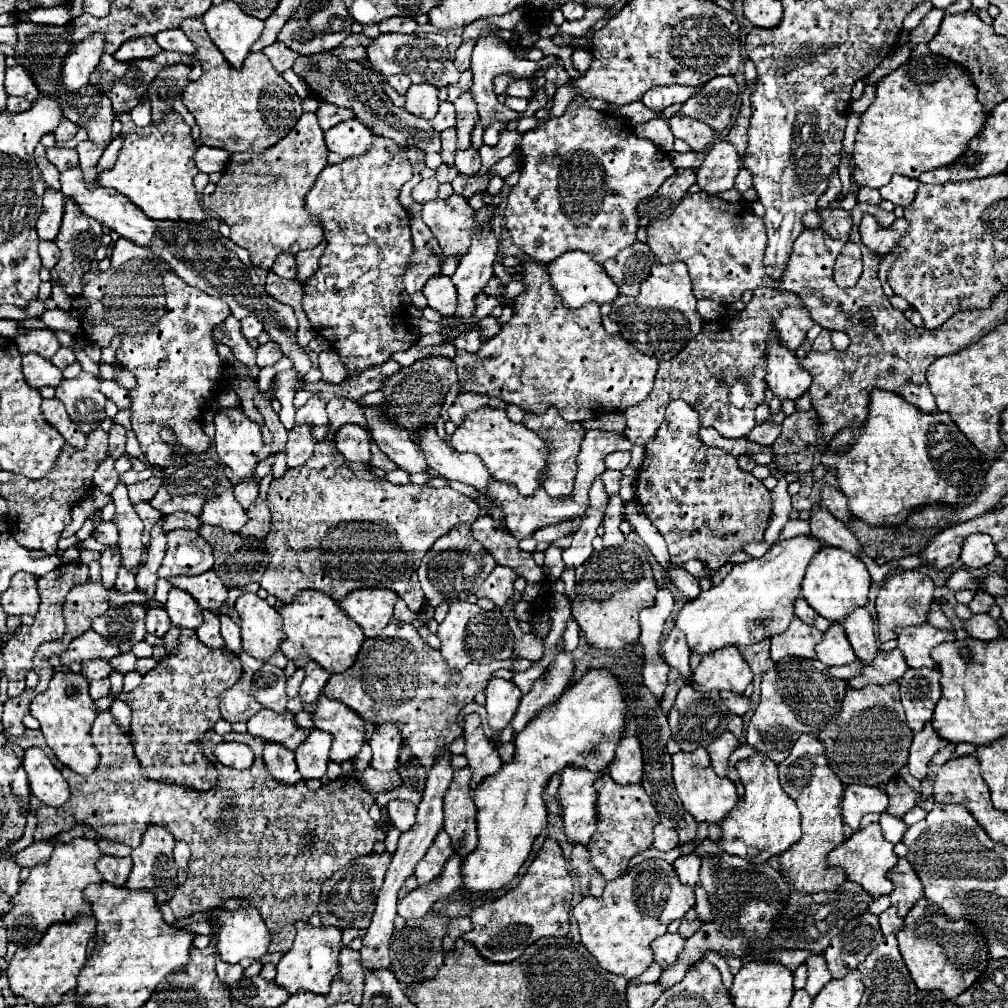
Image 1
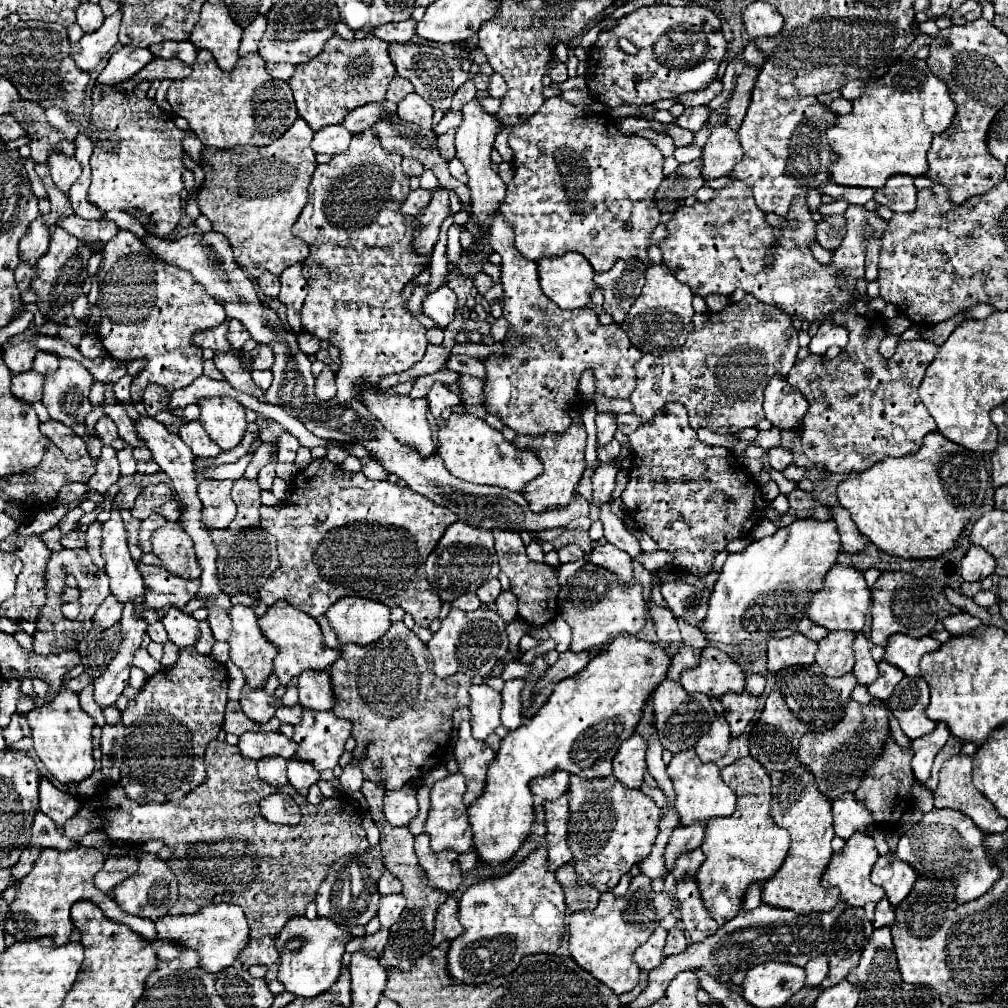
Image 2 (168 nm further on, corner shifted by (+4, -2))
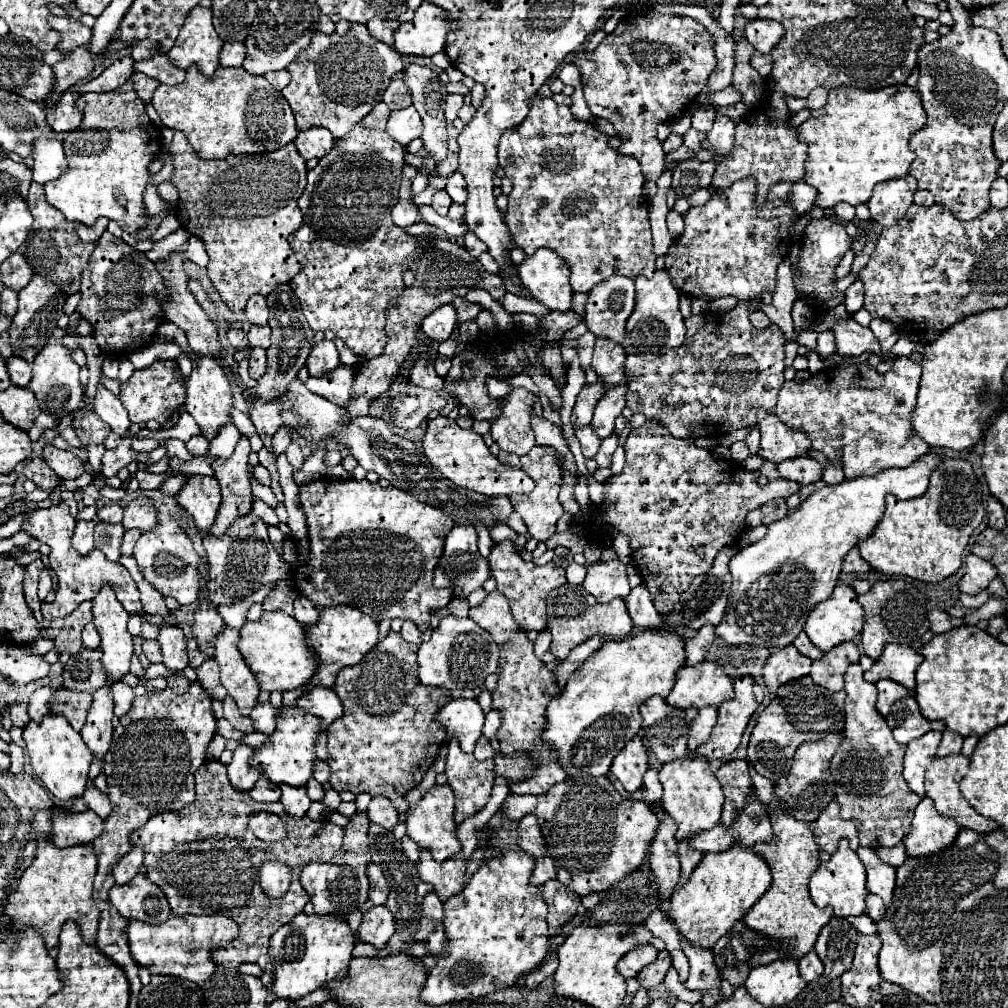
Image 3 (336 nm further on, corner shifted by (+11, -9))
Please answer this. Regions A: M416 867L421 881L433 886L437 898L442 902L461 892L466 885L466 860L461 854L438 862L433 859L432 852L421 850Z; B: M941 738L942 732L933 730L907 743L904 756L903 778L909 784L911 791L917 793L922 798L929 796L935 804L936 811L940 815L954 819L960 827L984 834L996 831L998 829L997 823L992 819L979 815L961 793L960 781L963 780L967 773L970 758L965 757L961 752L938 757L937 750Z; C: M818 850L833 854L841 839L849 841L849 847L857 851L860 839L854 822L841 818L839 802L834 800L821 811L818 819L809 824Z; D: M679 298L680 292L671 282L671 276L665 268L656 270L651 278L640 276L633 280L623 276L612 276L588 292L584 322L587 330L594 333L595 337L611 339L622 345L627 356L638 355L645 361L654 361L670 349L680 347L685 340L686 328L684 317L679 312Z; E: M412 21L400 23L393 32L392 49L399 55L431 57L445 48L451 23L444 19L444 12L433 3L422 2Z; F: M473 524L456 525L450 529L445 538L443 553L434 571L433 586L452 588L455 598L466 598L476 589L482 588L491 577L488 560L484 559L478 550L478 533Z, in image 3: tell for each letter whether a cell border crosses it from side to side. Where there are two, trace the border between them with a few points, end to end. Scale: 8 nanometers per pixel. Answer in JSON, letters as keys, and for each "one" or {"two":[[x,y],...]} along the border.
{"A":"one","B":{"two":[[936,755],[924,770],[923,788],[925,795]]},"C":"one","D":{"two":[[634,280],[633,310],[625,323],[625,337],[622,344]]},"E":"one","F":"one"}

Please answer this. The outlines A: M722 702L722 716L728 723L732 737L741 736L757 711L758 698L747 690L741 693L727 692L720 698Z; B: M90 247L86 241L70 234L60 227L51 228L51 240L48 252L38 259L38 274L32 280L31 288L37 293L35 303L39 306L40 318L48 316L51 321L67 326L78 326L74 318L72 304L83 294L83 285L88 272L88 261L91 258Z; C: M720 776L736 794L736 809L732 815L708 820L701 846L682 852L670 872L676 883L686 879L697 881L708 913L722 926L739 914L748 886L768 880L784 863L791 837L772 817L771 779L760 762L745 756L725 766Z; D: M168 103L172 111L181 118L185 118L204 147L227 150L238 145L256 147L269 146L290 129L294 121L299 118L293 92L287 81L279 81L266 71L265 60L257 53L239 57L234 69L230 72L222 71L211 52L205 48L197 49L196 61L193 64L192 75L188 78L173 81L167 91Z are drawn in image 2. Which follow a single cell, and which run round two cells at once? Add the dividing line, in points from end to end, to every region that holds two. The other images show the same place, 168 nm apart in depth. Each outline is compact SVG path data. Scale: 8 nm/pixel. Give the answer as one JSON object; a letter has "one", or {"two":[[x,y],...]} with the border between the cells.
{"A":"one","B":"one","C":{"two":[[699,848],[703,851],[704,859],[697,869],[695,878]]},"D":"one"}

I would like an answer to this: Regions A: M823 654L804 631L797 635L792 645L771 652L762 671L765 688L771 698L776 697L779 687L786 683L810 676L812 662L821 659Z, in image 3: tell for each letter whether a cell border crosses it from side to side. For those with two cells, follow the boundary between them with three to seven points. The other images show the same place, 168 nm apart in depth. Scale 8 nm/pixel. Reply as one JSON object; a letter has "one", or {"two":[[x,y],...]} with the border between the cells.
{"A":{"two":[[792,645],[802,654],[812,661]]}}

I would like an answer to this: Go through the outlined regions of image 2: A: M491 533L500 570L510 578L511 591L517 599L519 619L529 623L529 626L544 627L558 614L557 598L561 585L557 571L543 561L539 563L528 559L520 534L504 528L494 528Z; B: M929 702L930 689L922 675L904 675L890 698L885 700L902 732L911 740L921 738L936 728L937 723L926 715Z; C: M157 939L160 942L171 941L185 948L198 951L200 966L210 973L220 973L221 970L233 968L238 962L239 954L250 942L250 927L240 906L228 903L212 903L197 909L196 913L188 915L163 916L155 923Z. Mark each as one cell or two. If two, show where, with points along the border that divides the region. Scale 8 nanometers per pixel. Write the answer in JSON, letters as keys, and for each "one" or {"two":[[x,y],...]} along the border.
{"A":"one","B":"one","C":"one"}

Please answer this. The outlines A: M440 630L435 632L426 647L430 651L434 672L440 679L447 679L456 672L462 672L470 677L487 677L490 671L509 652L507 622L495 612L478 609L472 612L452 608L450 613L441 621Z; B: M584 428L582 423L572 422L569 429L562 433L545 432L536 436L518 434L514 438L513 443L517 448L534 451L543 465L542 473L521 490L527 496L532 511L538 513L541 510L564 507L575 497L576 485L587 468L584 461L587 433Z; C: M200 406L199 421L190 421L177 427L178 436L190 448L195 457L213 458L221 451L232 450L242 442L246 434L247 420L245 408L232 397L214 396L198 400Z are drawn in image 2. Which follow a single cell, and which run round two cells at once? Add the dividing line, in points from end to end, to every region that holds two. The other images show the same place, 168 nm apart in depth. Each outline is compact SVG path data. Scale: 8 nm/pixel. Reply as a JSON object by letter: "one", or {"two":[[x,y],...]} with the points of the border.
{"A":"one","B":"one","C":{"two":[[199,421],[207,435],[221,450]]}}

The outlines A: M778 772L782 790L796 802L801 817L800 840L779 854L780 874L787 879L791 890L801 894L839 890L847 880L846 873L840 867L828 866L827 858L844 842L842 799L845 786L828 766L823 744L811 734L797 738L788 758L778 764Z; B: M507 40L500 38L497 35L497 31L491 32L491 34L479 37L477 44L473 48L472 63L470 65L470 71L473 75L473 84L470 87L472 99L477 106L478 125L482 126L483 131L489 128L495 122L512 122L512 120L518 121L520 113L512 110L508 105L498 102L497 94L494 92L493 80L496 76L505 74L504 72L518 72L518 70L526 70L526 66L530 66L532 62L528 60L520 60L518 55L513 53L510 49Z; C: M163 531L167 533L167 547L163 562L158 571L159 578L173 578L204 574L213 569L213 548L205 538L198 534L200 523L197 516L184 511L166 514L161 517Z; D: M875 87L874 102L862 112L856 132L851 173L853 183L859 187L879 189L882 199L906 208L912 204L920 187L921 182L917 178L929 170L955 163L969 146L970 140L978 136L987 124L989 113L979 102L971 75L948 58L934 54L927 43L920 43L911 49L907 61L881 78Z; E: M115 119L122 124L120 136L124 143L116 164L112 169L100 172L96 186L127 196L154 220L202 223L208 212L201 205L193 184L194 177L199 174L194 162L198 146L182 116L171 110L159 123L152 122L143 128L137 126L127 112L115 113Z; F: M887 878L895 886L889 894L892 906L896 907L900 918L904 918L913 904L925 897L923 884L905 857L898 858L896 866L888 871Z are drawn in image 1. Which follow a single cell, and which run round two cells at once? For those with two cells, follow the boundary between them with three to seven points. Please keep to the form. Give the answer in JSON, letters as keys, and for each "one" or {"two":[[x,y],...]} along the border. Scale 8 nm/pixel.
{"A":"one","B":"one","C":{"two":[[197,529],[177,528],[167,533]]},"D":{"two":[[916,179],[895,174],[879,189]]},"E":"one","F":"one"}

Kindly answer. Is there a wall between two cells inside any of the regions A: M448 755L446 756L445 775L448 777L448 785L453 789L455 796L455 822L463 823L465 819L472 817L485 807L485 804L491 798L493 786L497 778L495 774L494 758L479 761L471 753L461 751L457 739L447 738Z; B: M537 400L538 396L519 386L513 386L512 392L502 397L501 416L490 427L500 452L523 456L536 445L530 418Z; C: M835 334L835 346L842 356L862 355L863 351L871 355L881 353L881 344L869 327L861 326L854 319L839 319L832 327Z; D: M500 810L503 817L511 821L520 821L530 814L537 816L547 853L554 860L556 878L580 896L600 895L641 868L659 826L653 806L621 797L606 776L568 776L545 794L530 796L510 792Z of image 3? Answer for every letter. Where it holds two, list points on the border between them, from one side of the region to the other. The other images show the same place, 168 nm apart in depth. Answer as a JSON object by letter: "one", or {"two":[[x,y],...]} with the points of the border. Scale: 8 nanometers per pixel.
{"A":"one","B":"one","C":"one","D":"one"}

